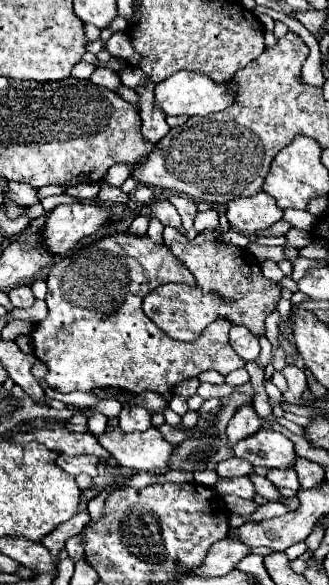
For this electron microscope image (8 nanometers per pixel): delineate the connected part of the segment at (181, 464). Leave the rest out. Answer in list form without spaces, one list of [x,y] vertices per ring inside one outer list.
[[[249,382],[233,388],[233,392],[229,396],[205,400],[199,408],[199,422],[195,424],[195,434],[189,436],[187,440],[183,440],[175,448],[175,458],[171,458],[171,470],[195,474],[199,470],[215,470],[215,466],[219,462],[229,460],[233,456],[233,450],[227,446],[227,432],[225,432],[227,422],[233,418],[235,410],[247,402],[253,402],[253,388]]]

